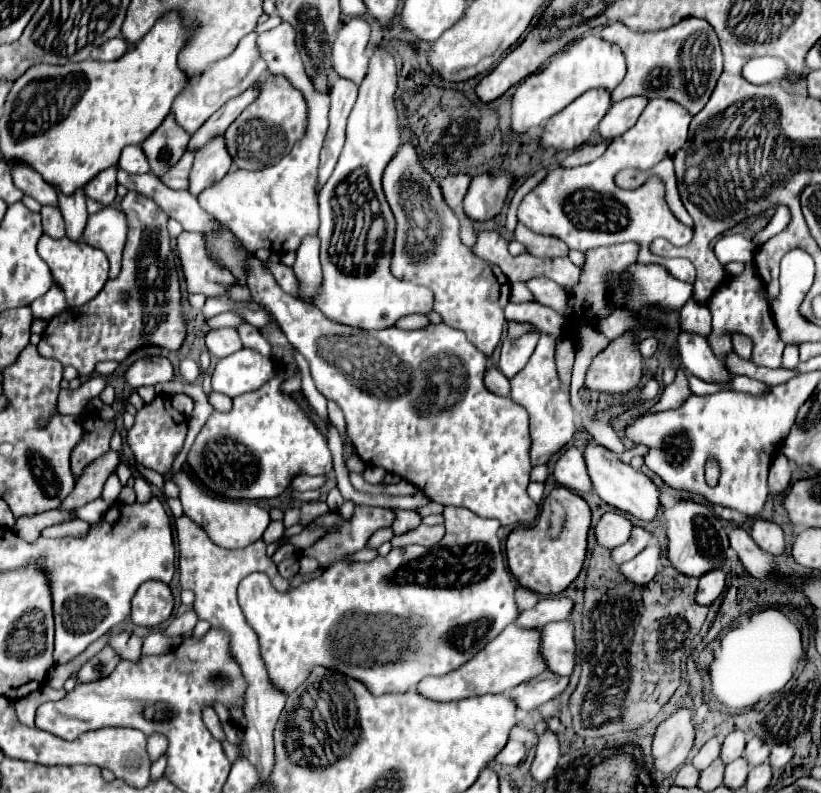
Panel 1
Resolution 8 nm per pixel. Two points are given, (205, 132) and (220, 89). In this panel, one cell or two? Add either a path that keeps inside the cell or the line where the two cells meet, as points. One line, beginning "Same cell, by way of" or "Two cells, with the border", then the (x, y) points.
Two cells, with the border (191, 136), (230, 99), (241, 95), (241, 92), (244, 92), (247, 88), (260, 81)

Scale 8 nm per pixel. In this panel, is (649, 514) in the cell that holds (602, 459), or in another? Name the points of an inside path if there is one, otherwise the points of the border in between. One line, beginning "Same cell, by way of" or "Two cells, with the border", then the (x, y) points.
Same cell, by way of (625, 487)

